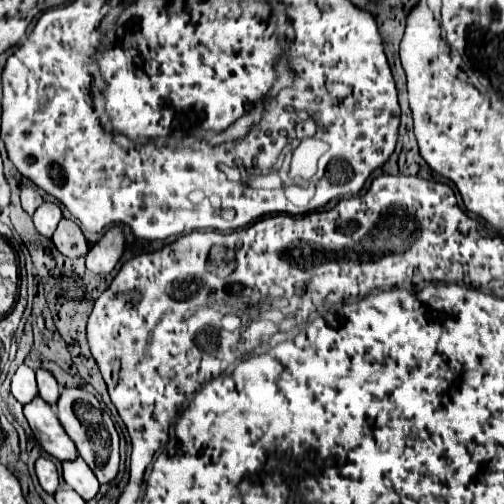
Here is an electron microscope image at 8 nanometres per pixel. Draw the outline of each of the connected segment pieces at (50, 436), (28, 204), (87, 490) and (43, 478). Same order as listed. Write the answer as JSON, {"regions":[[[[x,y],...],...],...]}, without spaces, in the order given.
{"regions":[[[[35,396],[27,406],[23,406],[23,414],[47,454],[55,456],[57,460],[73,460],[77,456],[75,444],[67,438],[61,422],[57,420],[55,408],[43,402],[41,396]]],[[[23,188],[21,190],[21,206],[23,206],[23,210],[31,216],[39,206],[43,204],[43,198],[41,198],[41,194],[37,192],[37,190],[33,190],[33,188]]],[[[79,456],[73,462],[63,462],[63,480],[85,500],[93,498],[99,490],[99,482],[93,470]]],[[[37,458],[35,462],[35,472],[37,472],[37,478],[39,478],[39,484],[45,492],[49,494],[55,494],[57,486],[59,486],[59,474],[57,474],[57,468],[55,464],[49,460],[49,458]]]]}

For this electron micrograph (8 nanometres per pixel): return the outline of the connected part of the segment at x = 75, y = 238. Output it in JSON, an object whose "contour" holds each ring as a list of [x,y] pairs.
{"contour":[[[67,218],[59,222],[51,240],[57,246],[57,250],[67,258],[81,258],[89,250],[81,228],[73,220],[67,220]]]}

